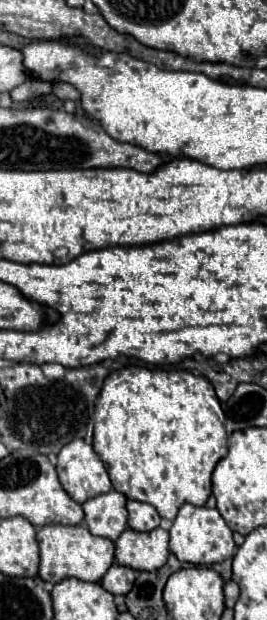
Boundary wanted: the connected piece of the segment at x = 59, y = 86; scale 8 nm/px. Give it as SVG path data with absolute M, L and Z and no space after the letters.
M53 82L51 92L59 100L75 100L75 98L79 98L79 90L75 86L67 84L67 82Z

